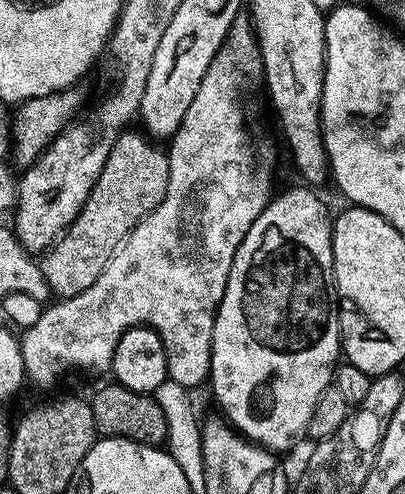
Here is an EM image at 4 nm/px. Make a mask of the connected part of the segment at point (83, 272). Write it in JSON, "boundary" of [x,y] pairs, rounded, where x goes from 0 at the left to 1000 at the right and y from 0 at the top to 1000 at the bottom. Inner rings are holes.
{"boundary":[[[351,263],[306,265],[289,277],[269,310],[269,326],[259,326],[259,342],[249,342],[249,358],[240,358],[200,431],[136,494],[104,510],[101,538],[123,595],[168,605],[190,593],[210,593],[210,585],[249,561],[259,536],[269,536],[279,512],[314,474],[378,423],[388,423],[388,415],[398,415],[407,383],[417,383],[410,304]]]}

